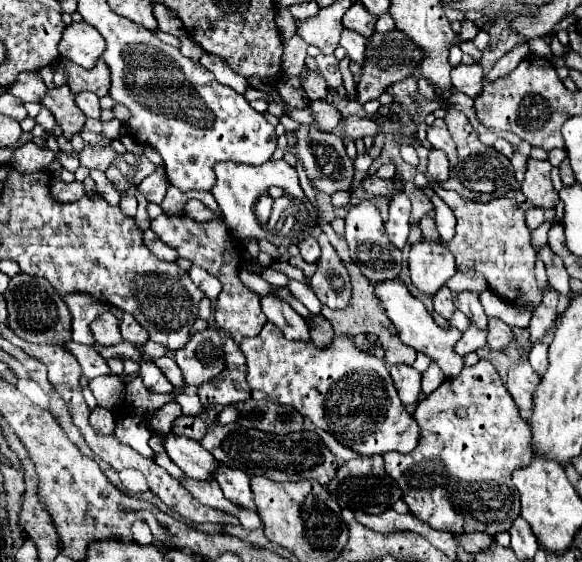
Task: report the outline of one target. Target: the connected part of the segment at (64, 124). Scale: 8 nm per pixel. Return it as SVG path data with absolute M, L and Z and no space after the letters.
M67 85L49 89L47 95L43 97L41 105L45 105L53 113L57 125L63 129L65 139L71 139L73 135L77 135L83 129L85 115L79 113L79 109L73 101L73 93Z

